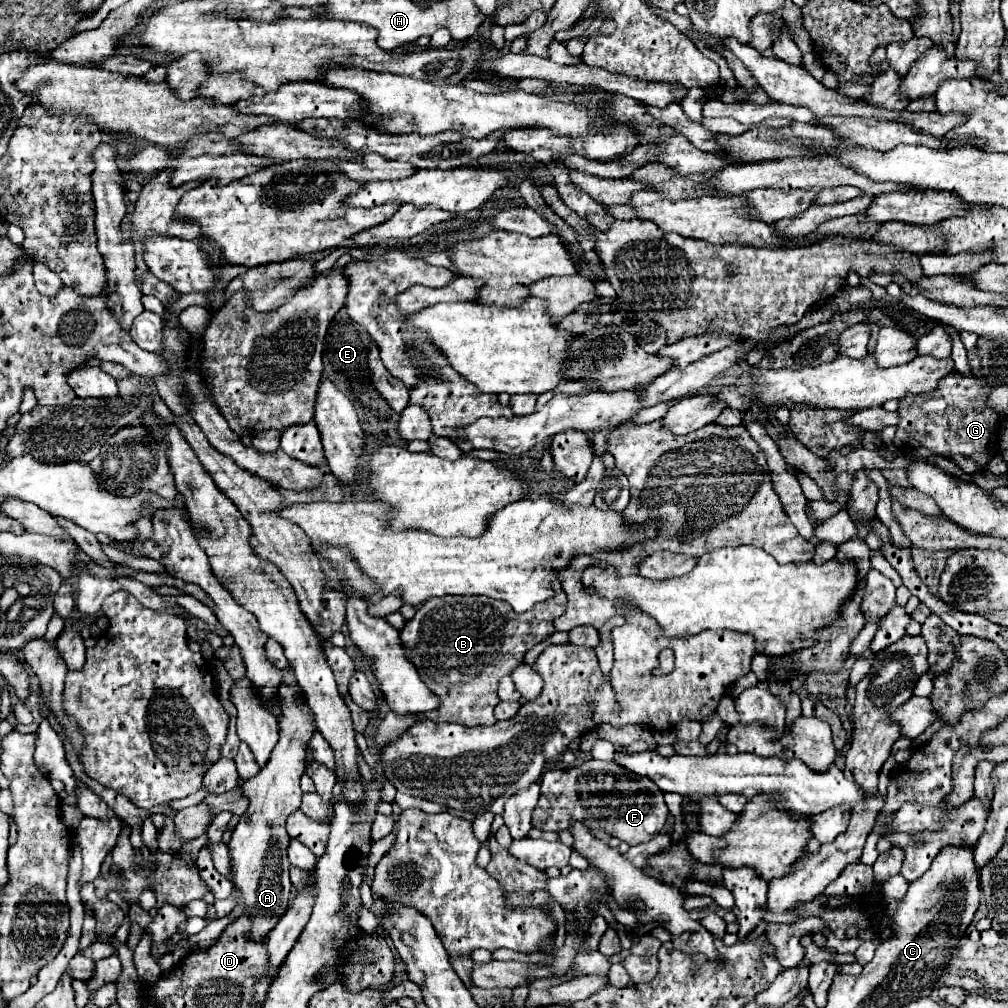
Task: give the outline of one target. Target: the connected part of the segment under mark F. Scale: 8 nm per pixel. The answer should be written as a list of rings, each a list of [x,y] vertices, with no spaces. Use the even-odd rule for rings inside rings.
[[[586,760],[570,770],[548,770],[540,786],[540,800],[532,814],[532,826],[538,830],[566,830],[568,822],[564,822],[560,814],[572,814],[572,818],[580,818],[588,828],[604,828],[622,842],[636,846],[652,840],[664,828],[668,818],[664,796],[648,778],[632,778],[630,774],[624,774],[624,768],[600,768],[600,762],[594,760]],[[612,772],[620,772],[616,774],[618,778],[612,778]],[[630,790],[646,792],[632,794]]]

